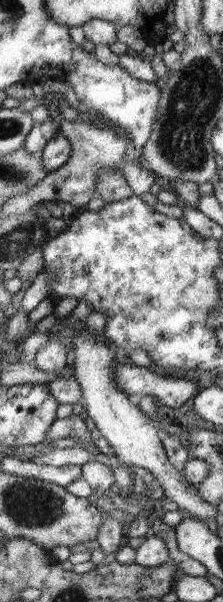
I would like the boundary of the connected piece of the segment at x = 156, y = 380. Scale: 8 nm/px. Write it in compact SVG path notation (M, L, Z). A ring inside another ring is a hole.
M119 361L114 367L114 382L125 395L151 395L167 407L178 408L197 391L193 380L159 375L145 366Z

